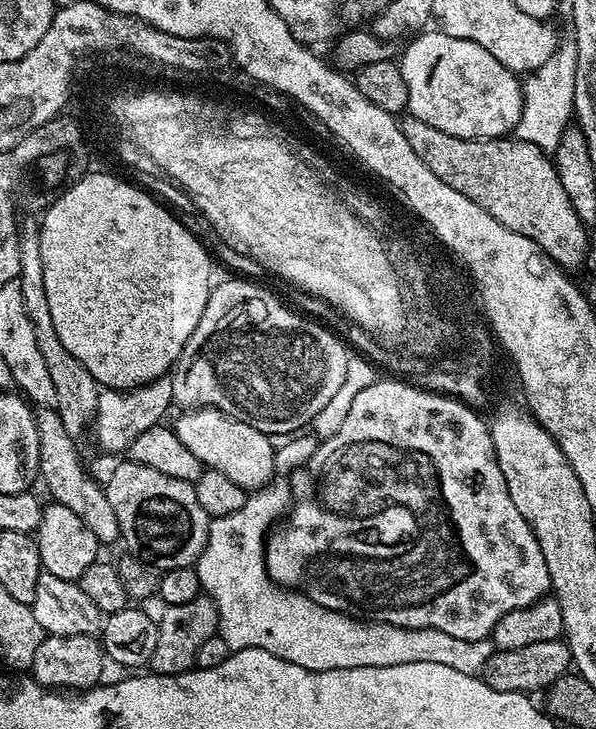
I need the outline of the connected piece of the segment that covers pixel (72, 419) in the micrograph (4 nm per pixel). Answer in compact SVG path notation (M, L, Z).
M35 223L23 225L20 232L20 289L22 290L22 302L26 305L26 315L30 317L34 325L34 339L38 342L38 350L42 354L46 367L50 369L50 379L54 382L54 394L56 413L62 418L62 426L74 438L80 438L84 431L89 431L90 425L96 419L98 410L98 398L102 391L101 385L96 379L62 346L58 339L58 333L54 330L54 322L50 319L50 305L46 299L46 282L42 282L42 254L40 253L40 234Z

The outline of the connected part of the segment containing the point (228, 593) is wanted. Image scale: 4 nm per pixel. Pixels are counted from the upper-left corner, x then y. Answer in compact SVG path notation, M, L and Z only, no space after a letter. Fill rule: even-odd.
M277 474L266 487L255 489L245 499L242 510L215 517L209 523L208 541L194 567L201 589L216 603L220 623L218 635L226 642L229 653L247 648L270 650L270 654L274 654L280 661L294 662L294 666L302 666L311 672L346 670L358 666L402 666L406 662L434 662L450 666L450 670L458 670L458 674L479 677L483 673L494 651L491 639L463 640L433 628L399 628L389 624L374 624L347 612L324 608L303 592L281 588L274 583L268 576L268 567L264 561L266 537L273 525L287 513L292 501L289 477Z

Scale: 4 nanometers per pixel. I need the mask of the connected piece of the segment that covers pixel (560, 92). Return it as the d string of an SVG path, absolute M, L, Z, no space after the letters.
M572 42L561 43L542 66L523 77L522 118L518 122L514 136L517 140L525 140L542 151L555 153L558 142L562 142L562 134L574 120L574 74L576 73L576 45Z

